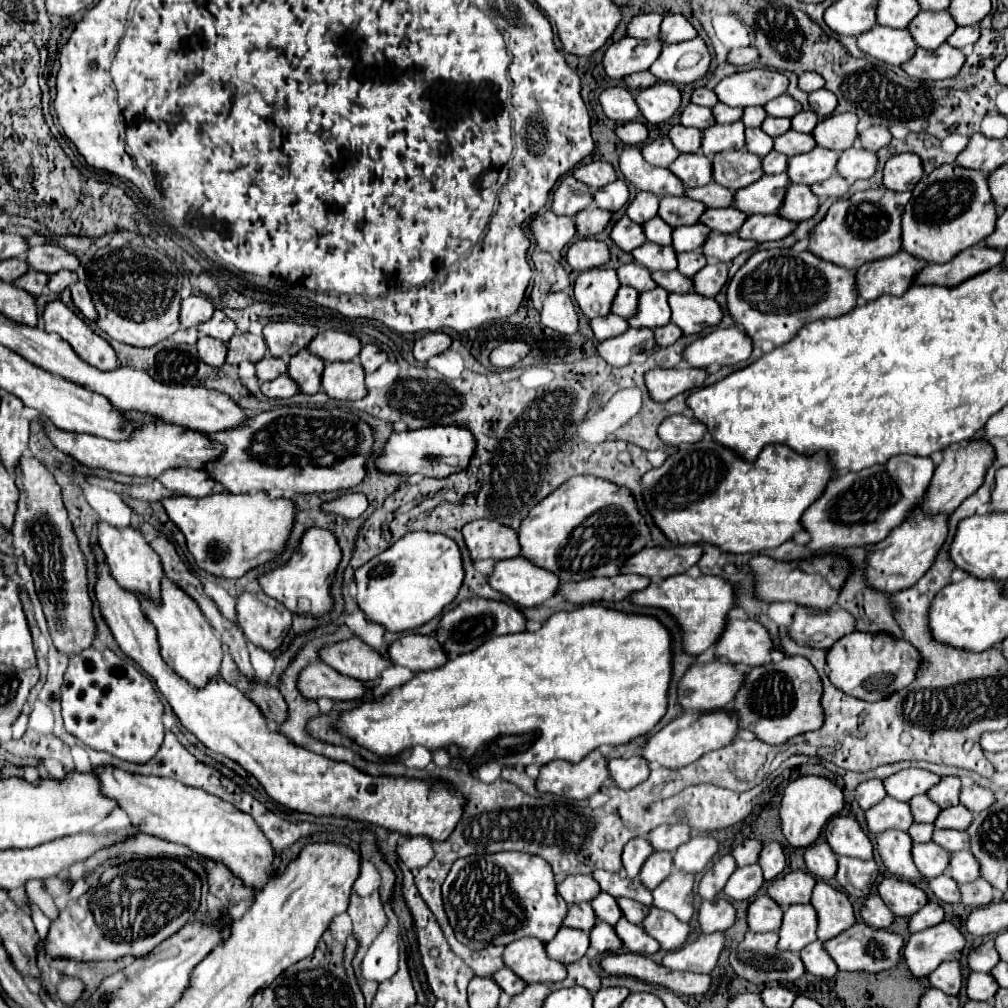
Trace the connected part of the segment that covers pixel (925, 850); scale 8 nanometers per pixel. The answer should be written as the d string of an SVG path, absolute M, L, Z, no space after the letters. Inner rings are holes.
M926 842L926 844L912 846L912 858L914 858L914 864L918 866L918 870L926 878L934 878L934 876L940 876L946 872L950 854L940 850L940 846L936 846L934 842Z

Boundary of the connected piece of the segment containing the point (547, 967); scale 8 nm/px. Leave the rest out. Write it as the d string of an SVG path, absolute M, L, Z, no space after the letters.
M522 938L504 948L502 960L506 968L518 974L526 984L530 982L560 982L566 978L566 966L548 958L544 944L536 938Z

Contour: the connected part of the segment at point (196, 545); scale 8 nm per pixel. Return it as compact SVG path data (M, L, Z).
M264 492L210 494L202 498L172 496L160 500L168 518L182 530L196 564L216 578L240 578L284 550L294 524L294 502L270 500Z

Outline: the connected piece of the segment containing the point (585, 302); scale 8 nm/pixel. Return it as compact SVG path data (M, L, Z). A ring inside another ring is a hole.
M586 270L574 282L574 300L586 318L608 316L608 306L612 306L612 298L618 288L620 282L616 278L616 270Z

